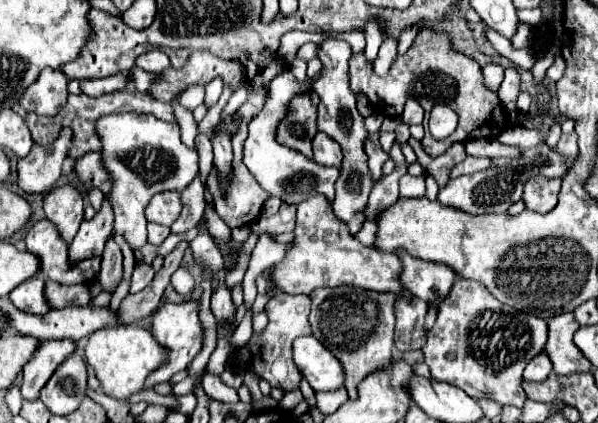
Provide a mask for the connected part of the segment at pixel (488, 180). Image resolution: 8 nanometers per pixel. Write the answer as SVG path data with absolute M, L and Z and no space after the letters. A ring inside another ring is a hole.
M575 133L561 135L561 141L557 149L549 149L547 145L537 145L531 149L523 149L523 155L519 159L509 161L505 167L491 167L483 173L475 175L461 175L457 179L449 179L449 183L439 191L439 203L447 207L455 207L461 211L467 211L471 215L487 215L487 213L505 213L509 205L521 199L523 185L531 175L545 175L545 177L563 177L569 169L569 165L563 161L575 161L579 155L577 149L577 137Z

